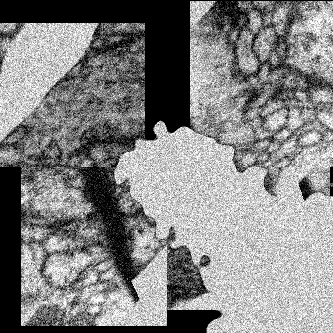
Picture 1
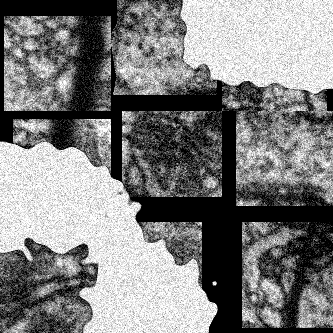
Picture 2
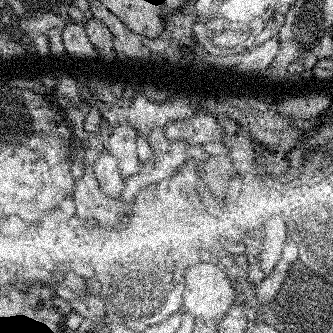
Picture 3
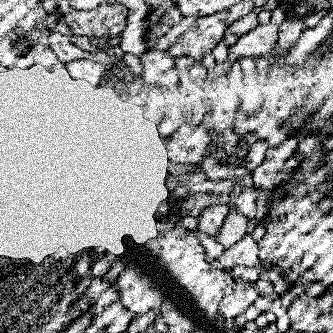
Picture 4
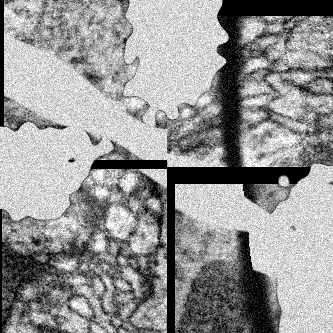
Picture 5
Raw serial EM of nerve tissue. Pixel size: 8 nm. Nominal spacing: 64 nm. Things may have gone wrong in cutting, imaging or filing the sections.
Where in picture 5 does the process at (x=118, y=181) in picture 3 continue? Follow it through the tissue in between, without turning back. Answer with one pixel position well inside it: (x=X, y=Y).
(x=119, y=222)

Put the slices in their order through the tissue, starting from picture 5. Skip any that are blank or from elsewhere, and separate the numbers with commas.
5, 1, 2, 4, 3

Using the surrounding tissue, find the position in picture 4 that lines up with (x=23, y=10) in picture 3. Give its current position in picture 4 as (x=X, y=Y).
(x=324, y=14)

